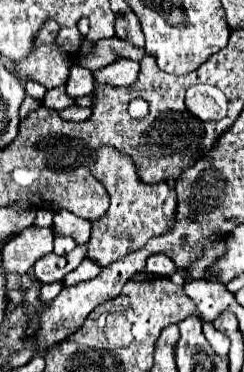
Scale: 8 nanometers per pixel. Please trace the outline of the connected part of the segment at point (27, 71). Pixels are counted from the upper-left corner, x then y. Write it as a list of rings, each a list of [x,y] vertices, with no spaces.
[[[48,21],[40,29],[40,35],[36,37],[36,47],[32,55],[16,63],[16,75],[22,81],[32,79],[42,83],[46,89],[64,85],[64,79],[68,79],[68,67],[72,65],[72,61],[64,53],[60,53],[60,49],[54,45],[56,31],[58,31],[56,23]]]

